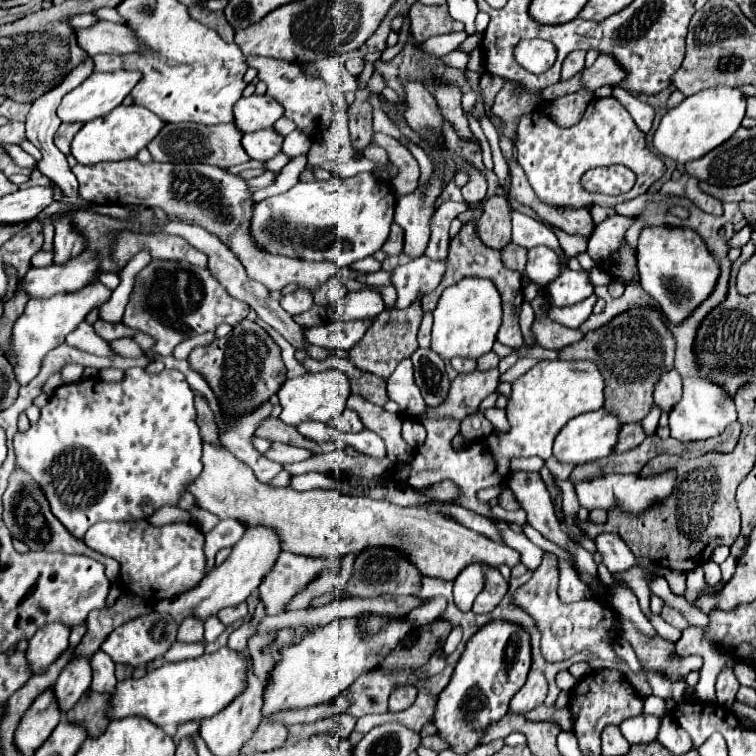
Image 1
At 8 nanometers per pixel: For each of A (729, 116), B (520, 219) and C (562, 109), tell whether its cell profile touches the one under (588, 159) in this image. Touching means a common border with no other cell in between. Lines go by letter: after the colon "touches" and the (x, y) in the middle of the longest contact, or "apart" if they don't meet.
A: touches (659, 154)
B: apart
C: touches (574, 124)

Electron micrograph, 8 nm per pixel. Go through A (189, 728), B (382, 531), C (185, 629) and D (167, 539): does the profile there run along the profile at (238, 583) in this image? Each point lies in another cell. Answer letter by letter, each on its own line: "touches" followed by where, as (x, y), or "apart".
A: apart
B: touches (274, 531)
C: touches (192, 615)
D: touches (181, 593)

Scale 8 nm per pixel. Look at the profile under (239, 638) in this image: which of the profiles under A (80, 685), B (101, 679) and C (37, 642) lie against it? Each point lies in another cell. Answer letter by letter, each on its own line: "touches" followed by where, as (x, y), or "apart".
A: apart
B: apart
C: apart

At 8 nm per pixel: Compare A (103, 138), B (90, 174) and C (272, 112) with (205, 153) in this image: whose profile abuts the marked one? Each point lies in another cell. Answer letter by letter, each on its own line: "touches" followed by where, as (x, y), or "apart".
A: touches (156, 135)
B: touches (191, 162)
C: touches (237, 128)

